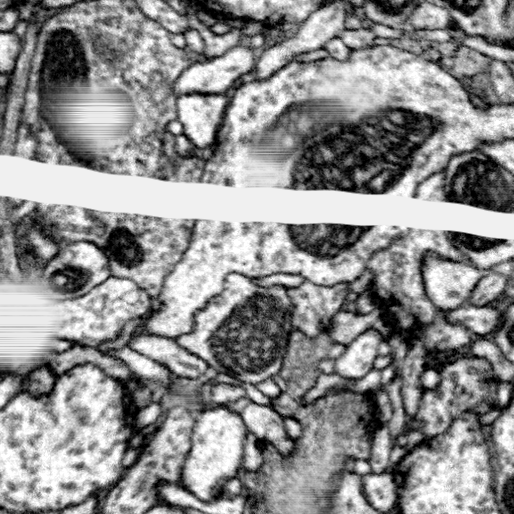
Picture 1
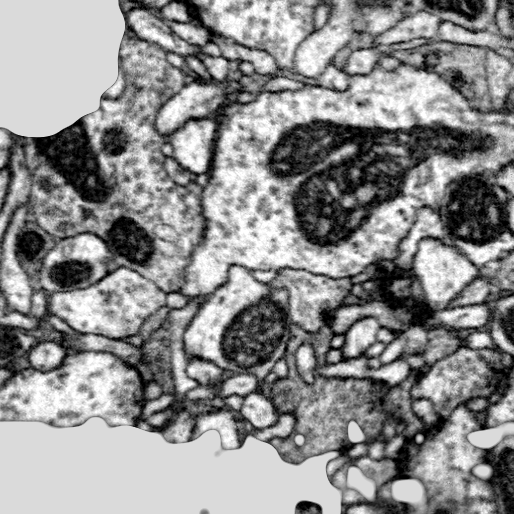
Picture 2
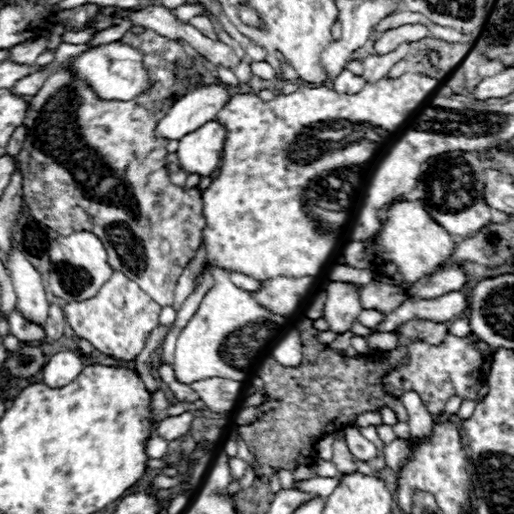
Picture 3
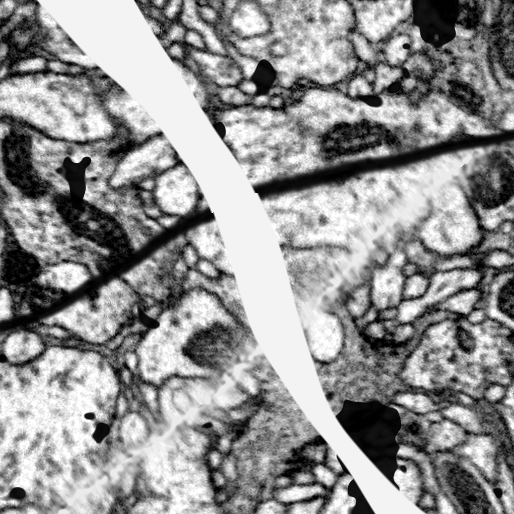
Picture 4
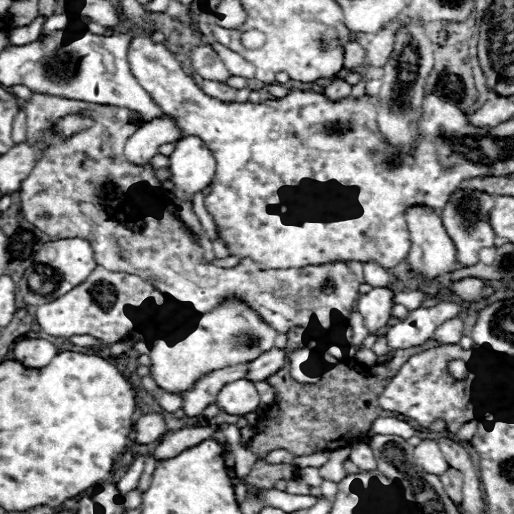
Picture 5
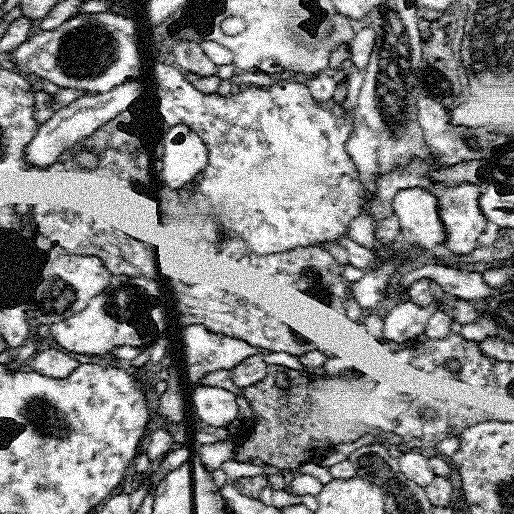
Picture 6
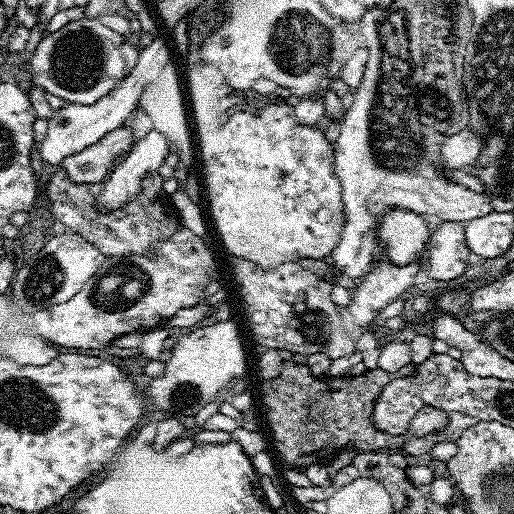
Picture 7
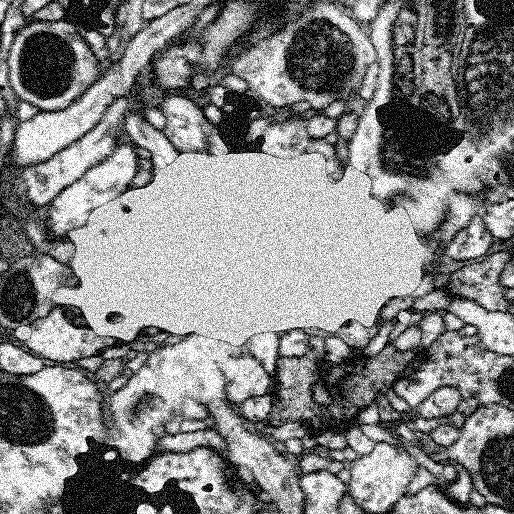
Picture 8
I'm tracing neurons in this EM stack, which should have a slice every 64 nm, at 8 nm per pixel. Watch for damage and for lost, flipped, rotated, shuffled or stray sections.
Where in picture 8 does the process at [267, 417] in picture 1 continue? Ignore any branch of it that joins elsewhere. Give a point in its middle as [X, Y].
[246, 378]

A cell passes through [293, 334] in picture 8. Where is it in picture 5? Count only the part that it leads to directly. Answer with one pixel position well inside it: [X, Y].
[270, 363]

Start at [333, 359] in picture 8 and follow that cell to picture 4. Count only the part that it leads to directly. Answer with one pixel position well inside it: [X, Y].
[358, 304]

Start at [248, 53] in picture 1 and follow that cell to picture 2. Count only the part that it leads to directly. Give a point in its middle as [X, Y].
[197, 100]

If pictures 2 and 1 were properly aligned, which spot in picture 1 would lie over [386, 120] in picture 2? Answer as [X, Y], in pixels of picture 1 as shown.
[389, 100]

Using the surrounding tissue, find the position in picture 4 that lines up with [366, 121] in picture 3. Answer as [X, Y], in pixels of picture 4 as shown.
[379, 123]

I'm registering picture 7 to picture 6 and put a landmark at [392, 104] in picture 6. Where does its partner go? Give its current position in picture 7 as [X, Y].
[388, 122]

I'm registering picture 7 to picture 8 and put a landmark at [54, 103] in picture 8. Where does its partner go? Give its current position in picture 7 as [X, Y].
[87, 98]

